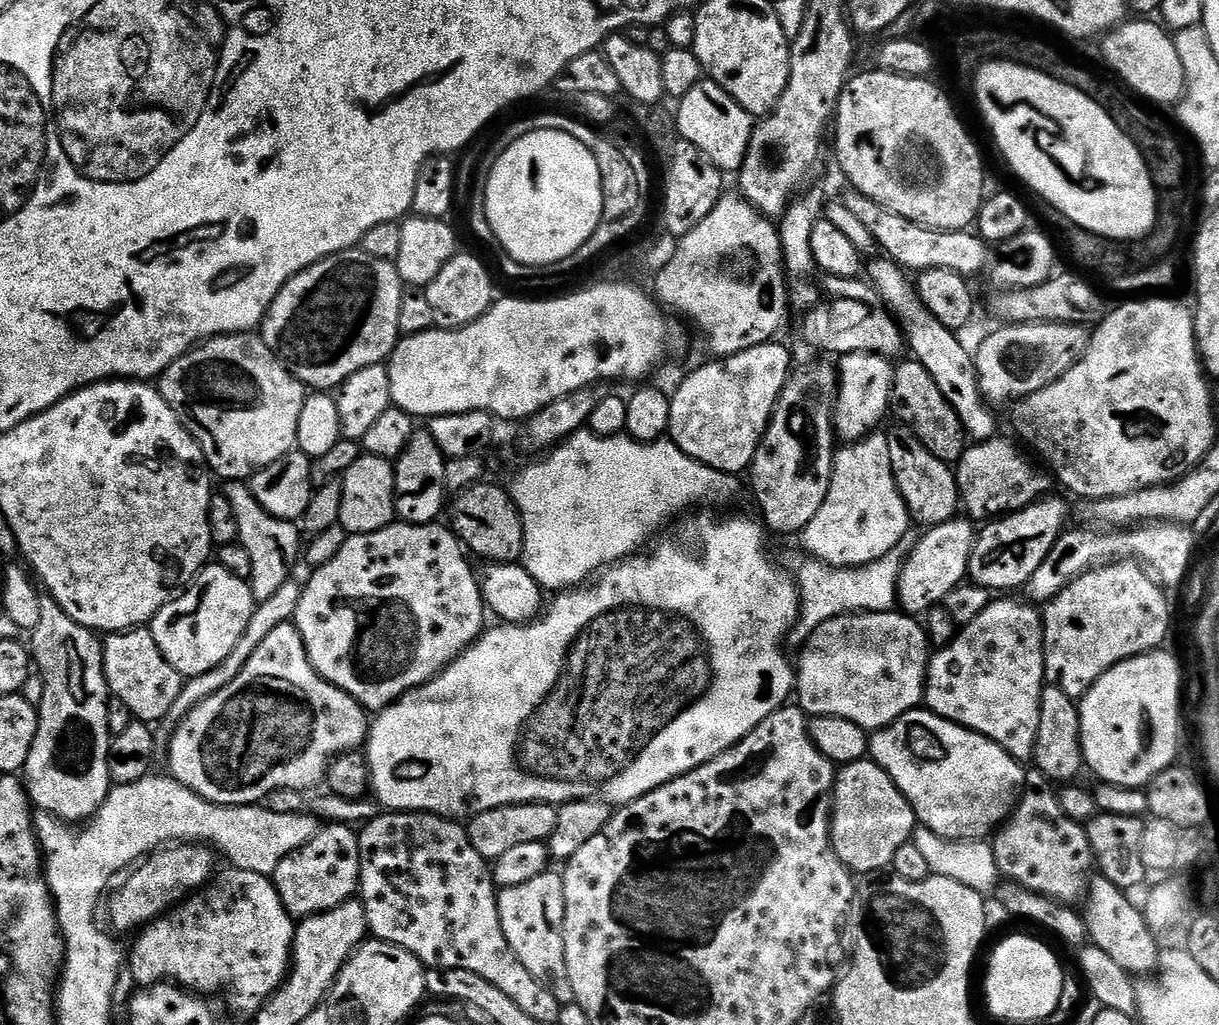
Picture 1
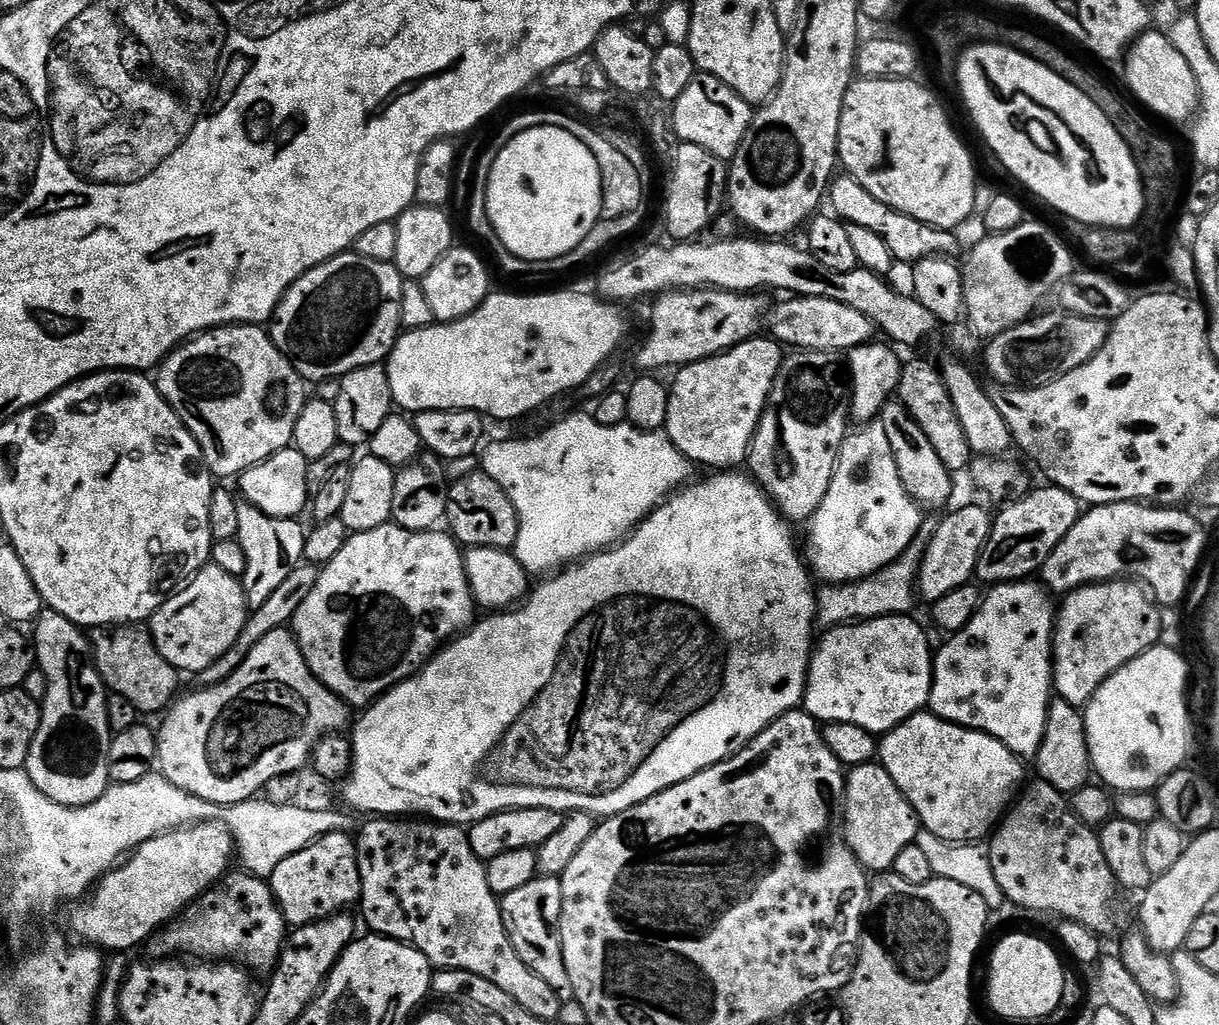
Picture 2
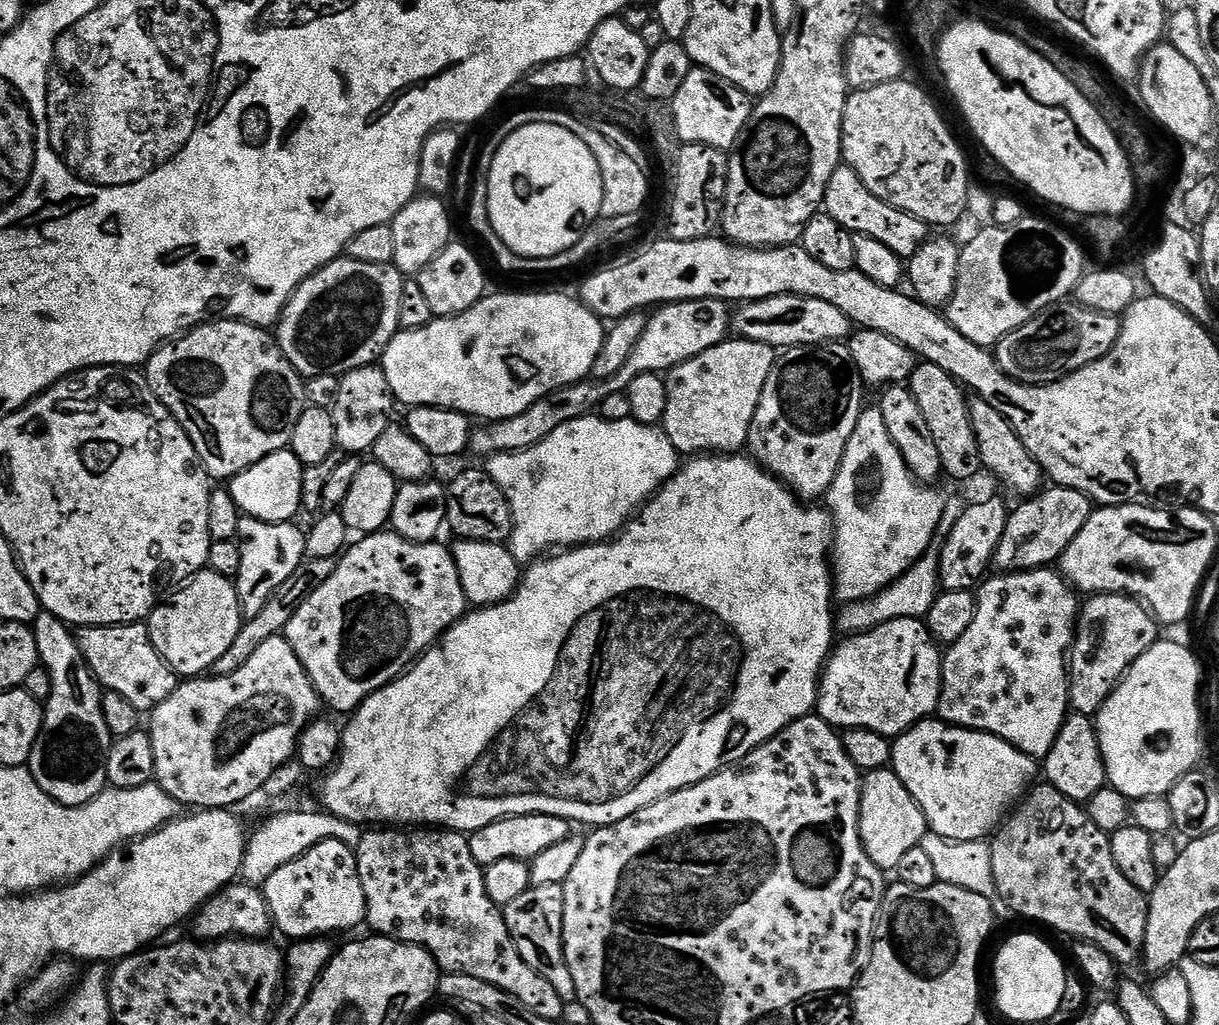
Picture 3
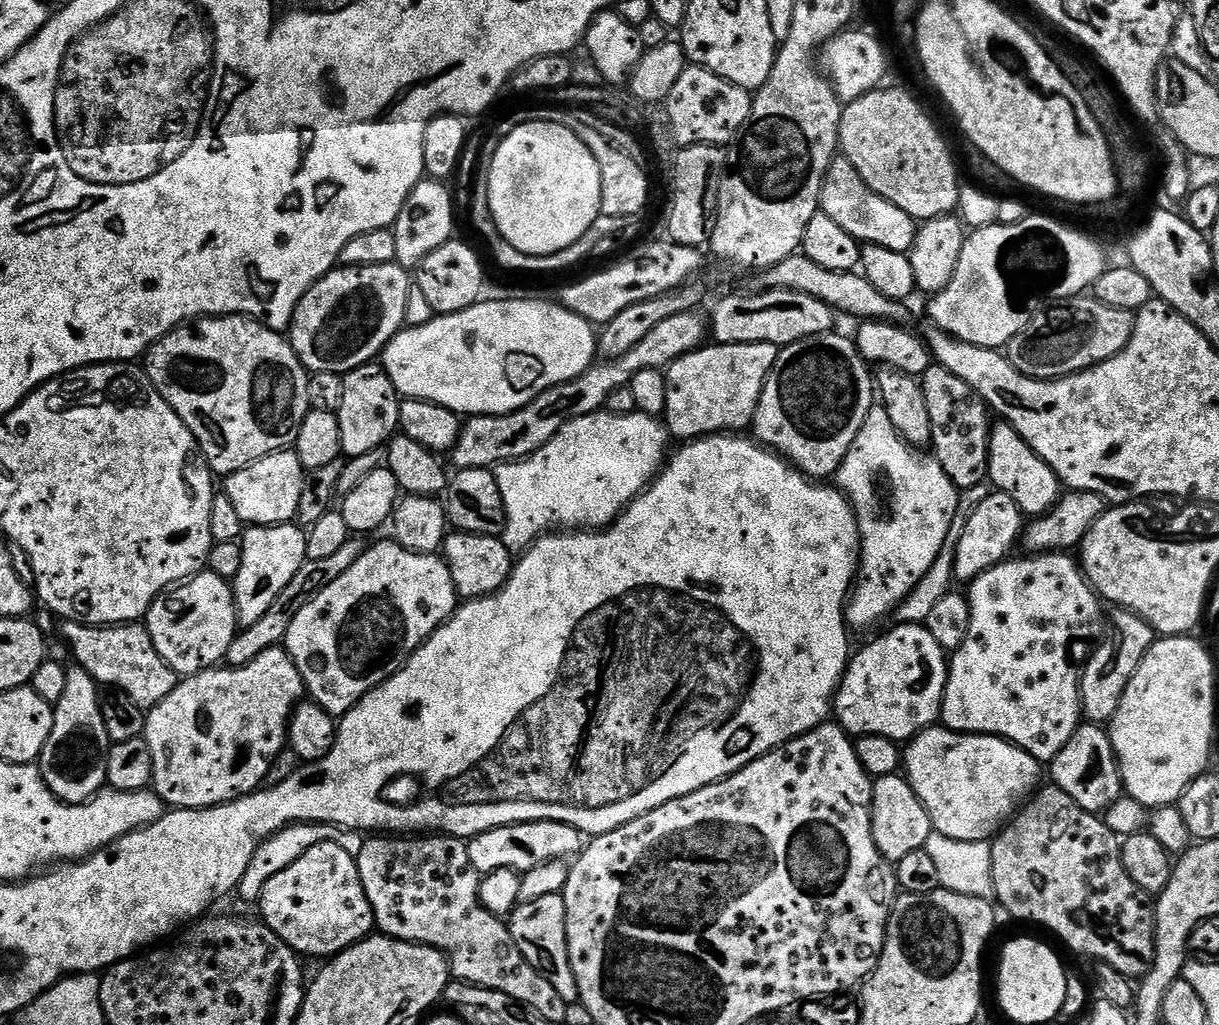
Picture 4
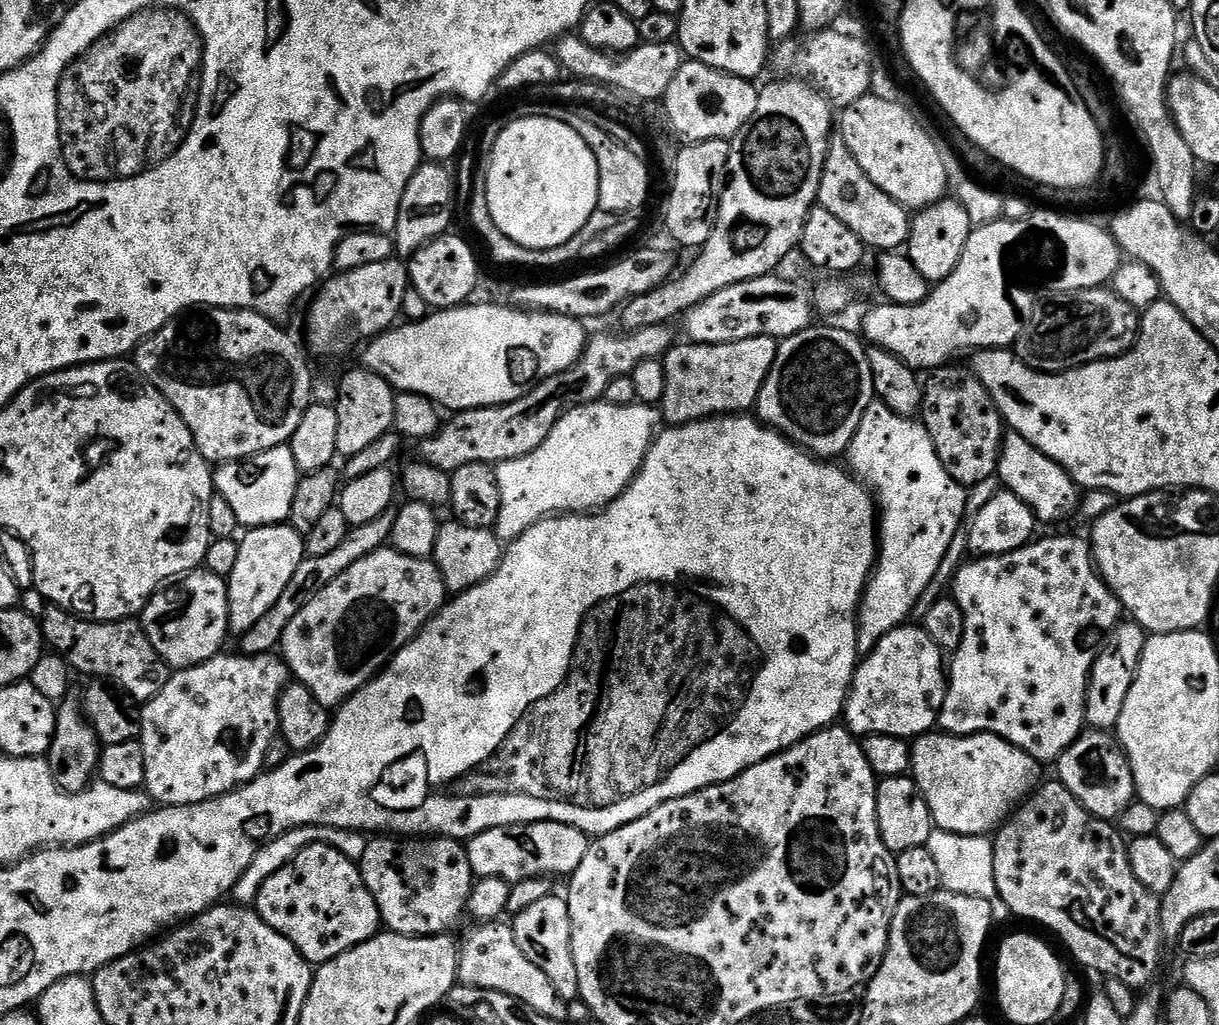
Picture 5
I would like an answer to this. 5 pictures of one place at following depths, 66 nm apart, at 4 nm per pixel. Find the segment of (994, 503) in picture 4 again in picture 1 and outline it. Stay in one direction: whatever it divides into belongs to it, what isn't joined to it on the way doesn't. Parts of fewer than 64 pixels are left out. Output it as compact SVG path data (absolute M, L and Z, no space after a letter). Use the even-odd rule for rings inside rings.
M953 518L938 526L927 529L921 535L900 567L900 577L896 583L896 599L899 607L908 614L927 613L939 605L968 575L968 558L972 543L976 540L977 529L968 518Z

